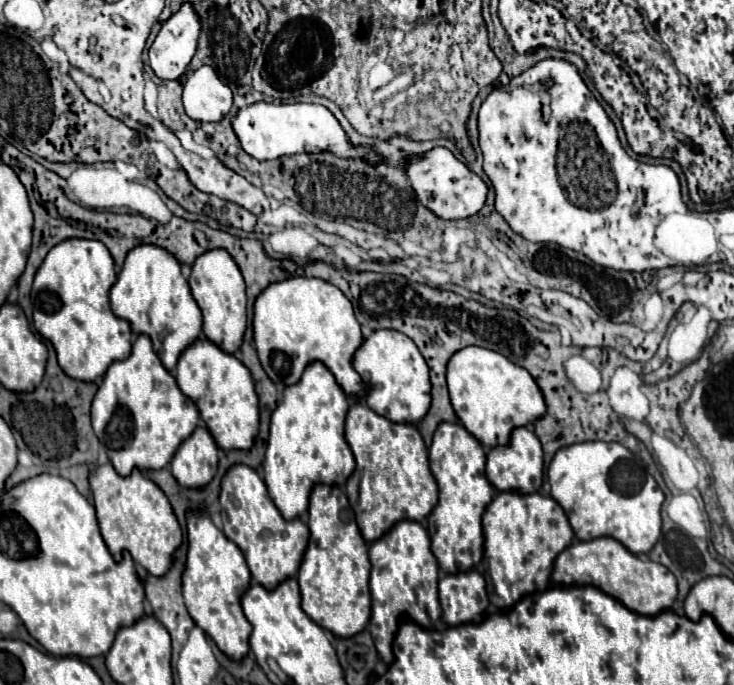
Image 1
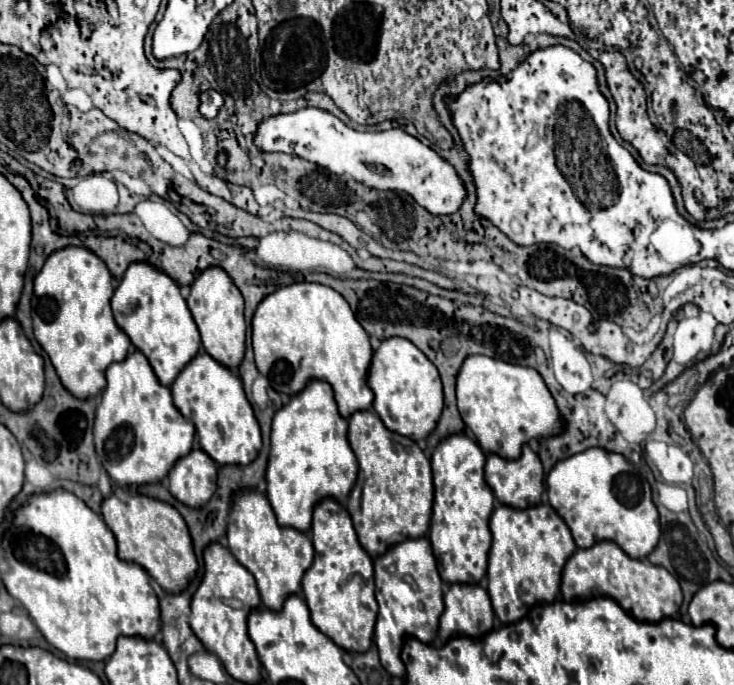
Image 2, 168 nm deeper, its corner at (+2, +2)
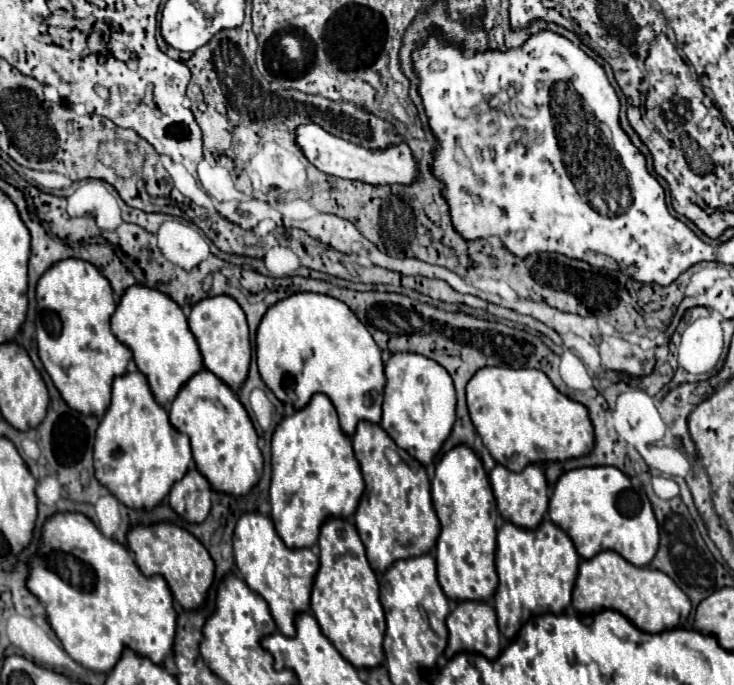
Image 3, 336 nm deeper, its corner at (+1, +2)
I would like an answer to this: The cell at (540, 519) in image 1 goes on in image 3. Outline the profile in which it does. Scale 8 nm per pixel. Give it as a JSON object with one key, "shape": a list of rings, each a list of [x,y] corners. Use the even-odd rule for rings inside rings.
{"shape":[[[544,519],[536,529],[522,529],[512,523],[502,523],[498,529],[498,587],[494,593],[494,609],[500,633],[506,639],[514,639],[514,635],[530,617],[542,613],[562,613],[570,603],[578,563],[580,555],[576,553],[572,539],[550,519]]]}

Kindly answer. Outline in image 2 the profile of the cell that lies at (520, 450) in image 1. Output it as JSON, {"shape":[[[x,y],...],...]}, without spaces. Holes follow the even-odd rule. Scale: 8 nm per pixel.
{"shape":[[[525,445],[523,447],[523,455],[515,461],[509,459],[501,459],[497,455],[489,455],[487,457],[487,465],[485,465],[485,479],[487,485],[493,489],[497,501],[503,505],[507,503],[507,507],[535,507],[541,503],[541,495],[543,495],[543,467],[541,461],[537,457],[537,453]]]}

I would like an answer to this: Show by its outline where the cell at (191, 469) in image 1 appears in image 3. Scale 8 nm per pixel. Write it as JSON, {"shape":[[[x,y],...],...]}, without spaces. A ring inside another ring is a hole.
{"shape":[[[190,465],[188,473],[174,483],[170,491],[170,507],[186,521],[200,523],[206,519],[212,503],[212,485],[208,479]]]}

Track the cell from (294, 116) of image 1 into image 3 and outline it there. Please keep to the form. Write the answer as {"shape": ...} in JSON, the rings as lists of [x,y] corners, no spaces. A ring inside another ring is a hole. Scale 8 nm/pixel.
{"shape":[[[306,123],[296,127],[296,145],[314,167],[334,177],[362,181],[368,185],[412,185],[420,177],[418,161],[414,159],[408,143],[404,141],[388,145],[386,149],[370,149],[348,139],[342,139],[320,127],[318,123]]]}

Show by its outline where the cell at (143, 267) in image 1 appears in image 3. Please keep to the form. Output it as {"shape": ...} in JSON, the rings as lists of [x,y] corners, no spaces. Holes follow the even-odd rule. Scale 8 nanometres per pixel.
{"shape":[[[146,285],[128,287],[112,315],[112,331],[124,345],[132,349],[136,367],[146,375],[156,401],[162,405],[172,401],[176,387],[180,387],[180,383],[184,383],[192,371],[200,371],[202,367],[198,341],[190,331],[180,305],[166,293]]]}

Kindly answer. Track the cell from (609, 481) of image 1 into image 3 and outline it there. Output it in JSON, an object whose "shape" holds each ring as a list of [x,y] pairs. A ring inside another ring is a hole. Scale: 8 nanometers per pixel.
{"shape":[[[578,467],[562,473],[550,497],[548,517],[568,533],[582,559],[610,549],[628,559],[628,563],[644,567],[656,555],[658,523],[646,491],[634,487],[632,479],[618,467]]]}

